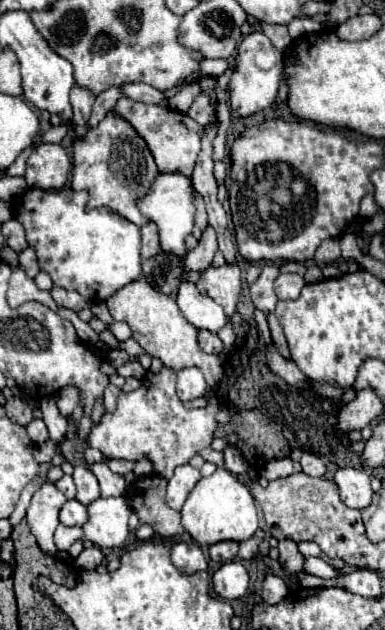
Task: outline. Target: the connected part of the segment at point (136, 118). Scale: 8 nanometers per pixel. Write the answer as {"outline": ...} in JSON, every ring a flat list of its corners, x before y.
{"outline":[[122,97,116,103,114,113,118,117,124,117,124,121,128,121,140,133,140,137,144,137,160,173,184,173,186,177,190,177,194,163,198,159,198,153,200,153,200,137,202,137,200,133,204,131,200,123,192,121,186,113,174,111,170,107,138,103,126,97]]}

